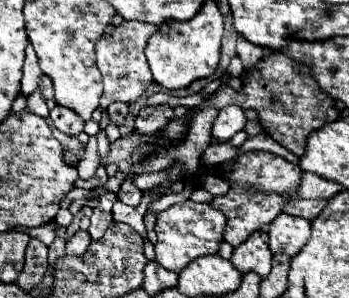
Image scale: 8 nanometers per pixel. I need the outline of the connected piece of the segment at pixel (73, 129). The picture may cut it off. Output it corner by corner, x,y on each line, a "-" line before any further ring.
56,106
54,110
50,110
50,120
54,122
54,126
70,136
78,136
84,130
82,120
78,120
78,116
74,116
74,112
70,112
68,108

